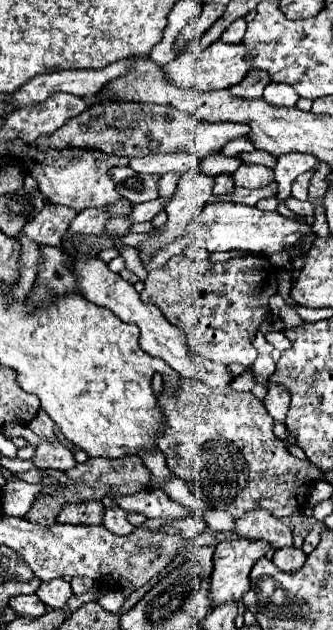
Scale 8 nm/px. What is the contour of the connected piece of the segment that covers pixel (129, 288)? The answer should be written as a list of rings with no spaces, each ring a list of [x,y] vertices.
[[[75,257],[73,261],[73,269],[79,281],[79,289],[83,291],[83,295],[99,305],[105,307],[109,311],[113,311],[123,323],[133,323],[141,329],[141,349],[151,355],[151,357],[159,357],[163,359],[171,369],[175,369],[181,377],[189,377],[189,379],[199,379],[201,383],[205,383],[207,387],[227,387],[233,381],[233,373],[229,371],[227,365],[223,363],[215,363],[209,359],[203,359],[199,355],[191,355],[191,351],[187,351],[187,339],[183,335],[183,331],[179,331],[179,327],[171,325],[165,315],[155,307],[155,305],[145,305],[139,299],[139,293],[135,291],[135,287],[131,283],[127,283],[125,279],[121,279],[121,275],[113,273],[107,269],[107,265],[99,259],[81,259]]]

